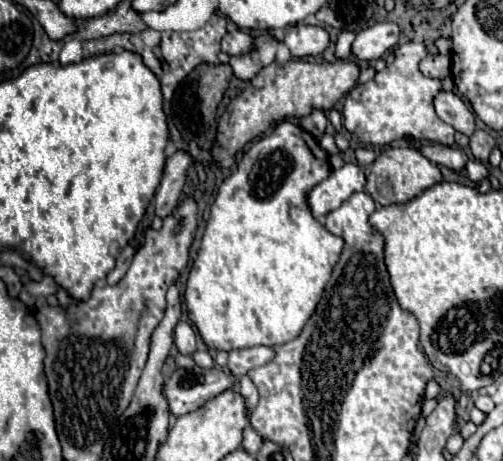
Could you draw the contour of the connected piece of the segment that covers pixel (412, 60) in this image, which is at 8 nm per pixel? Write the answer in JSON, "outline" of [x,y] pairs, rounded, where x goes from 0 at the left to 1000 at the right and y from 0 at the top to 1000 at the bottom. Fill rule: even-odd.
{"outline":[[[807,91],[787,108],[787,130],[728,182],[708,182],[684,217],[684,273],[708,291],[724,312],[763,317],[795,299],[855,304],[883,317],[903,317],[903,278],[879,265],[859,230],[867,200],[879,191],[875,174],[851,169],[835,156],[835,134],[851,121],[839,91]]]}

